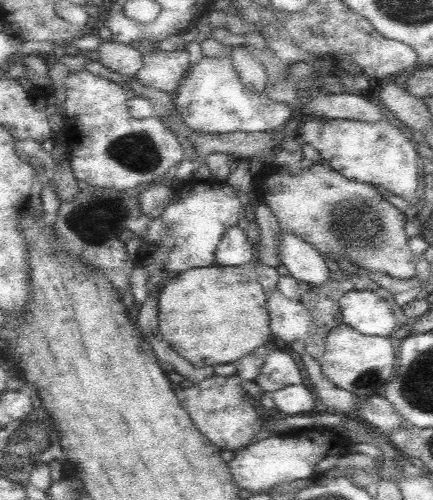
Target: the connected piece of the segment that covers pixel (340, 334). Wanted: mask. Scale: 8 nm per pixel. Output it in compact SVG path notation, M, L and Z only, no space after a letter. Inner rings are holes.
M341 323L329 331L324 347L325 352L318 360L323 374L335 386L345 388L359 398L381 392L383 384L393 377L393 368L396 369L397 356L393 353L391 338L360 333L347 323Z

